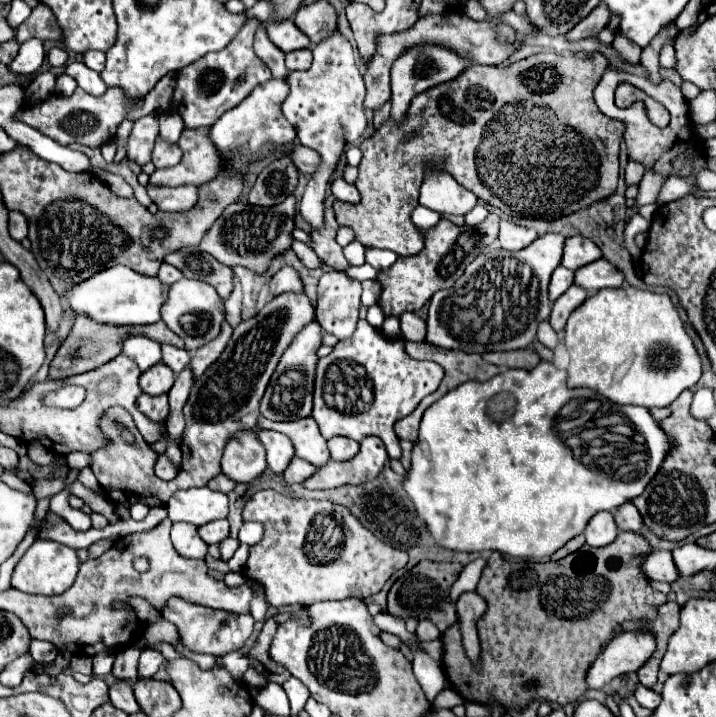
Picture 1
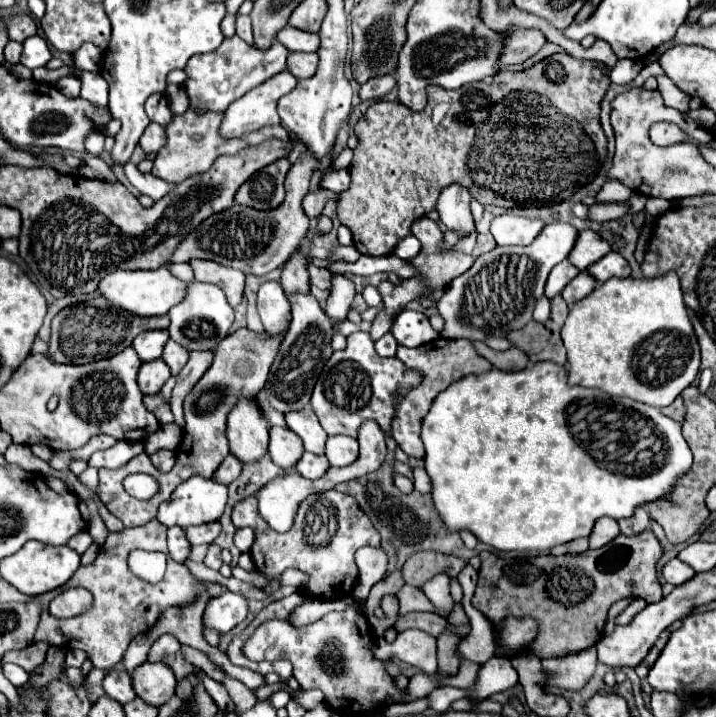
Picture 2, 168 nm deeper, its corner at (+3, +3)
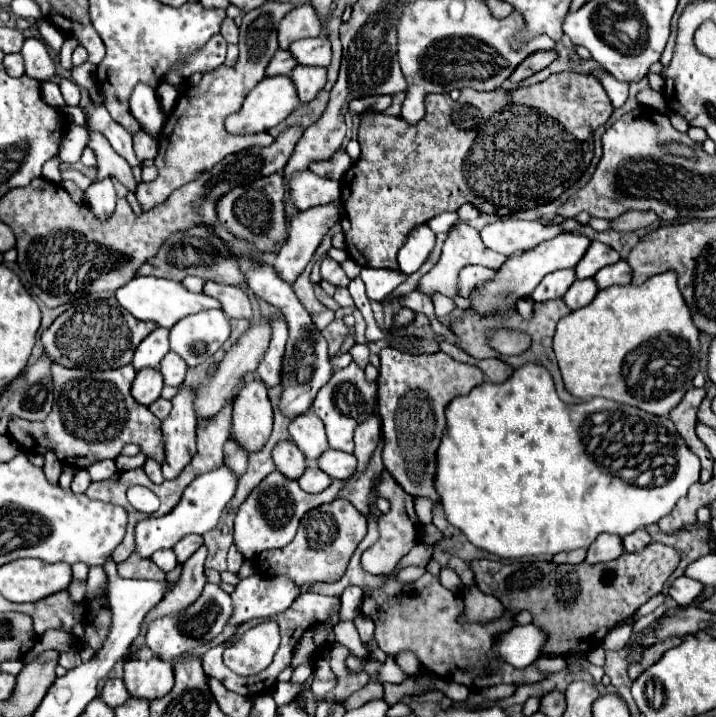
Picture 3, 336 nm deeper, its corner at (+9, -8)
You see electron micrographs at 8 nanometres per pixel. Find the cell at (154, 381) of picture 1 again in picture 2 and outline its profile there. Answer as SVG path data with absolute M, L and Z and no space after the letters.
M153 359L153 361L147 361L141 365L137 383L143 393L159 393L163 383L169 377L171 377L171 373L169 373L167 363L163 359Z

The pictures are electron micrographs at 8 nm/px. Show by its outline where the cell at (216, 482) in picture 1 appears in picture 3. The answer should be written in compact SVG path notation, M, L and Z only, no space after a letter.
M229 440L225 444L225 466L231 468L235 478L243 476L243 472L247 468L247 452L243 452L233 440Z

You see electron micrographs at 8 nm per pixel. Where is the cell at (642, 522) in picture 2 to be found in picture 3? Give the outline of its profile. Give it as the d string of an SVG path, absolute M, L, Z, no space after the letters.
M635 530L627 536L623 536L623 546L627 552L637 552L643 550L647 544L651 542L651 536L647 534L647 530Z

